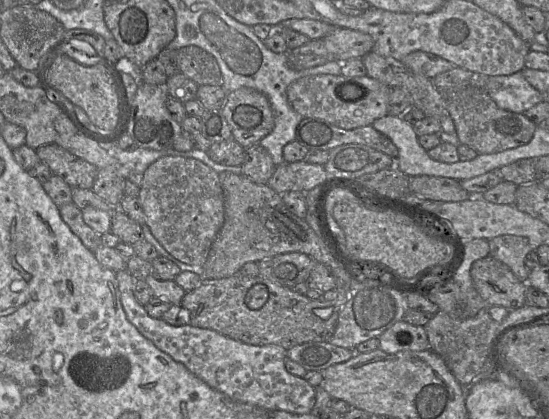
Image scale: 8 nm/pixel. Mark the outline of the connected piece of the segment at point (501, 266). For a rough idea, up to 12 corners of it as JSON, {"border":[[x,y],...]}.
{"border":[[492,256],[470,275],[488,305],[526,305],[527,282]]}

